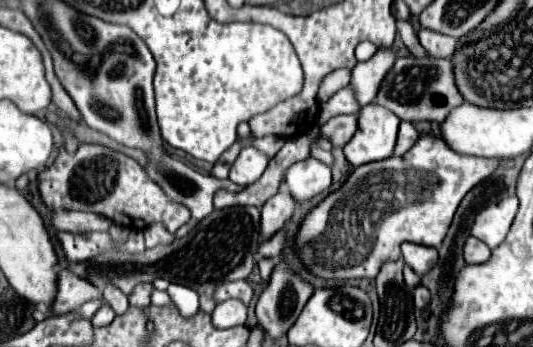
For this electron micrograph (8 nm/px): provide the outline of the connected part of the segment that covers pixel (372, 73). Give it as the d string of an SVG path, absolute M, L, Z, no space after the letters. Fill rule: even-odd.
M378 46L372 58L365 62L357 62L351 71L350 86L356 88L356 98L360 106L366 106L376 98L382 78L390 72L394 62L396 62L394 46Z

